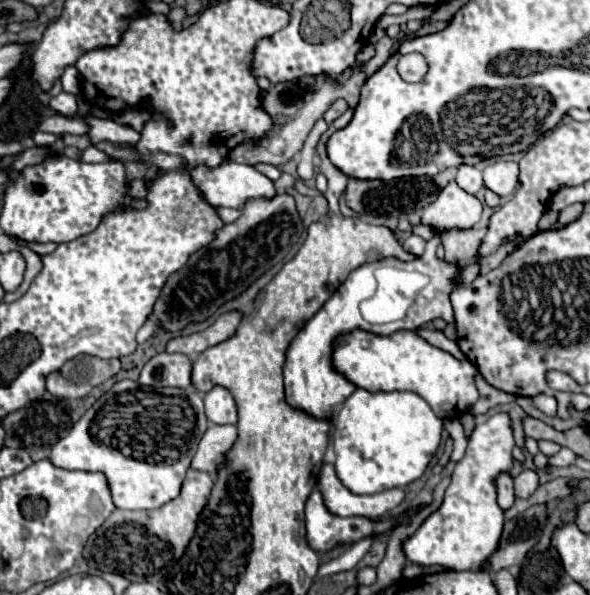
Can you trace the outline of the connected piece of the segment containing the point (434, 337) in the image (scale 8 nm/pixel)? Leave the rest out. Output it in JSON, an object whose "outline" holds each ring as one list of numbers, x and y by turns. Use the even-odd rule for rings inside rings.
{"outline":[[420,328,420,330,418,330,418,334,420,334,424,340,428,340,432,346,436,346,436,348,440,348,440,350,450,352,454,358,458,358,458,360,466,360,464,352,460,352,458,344,456,344,454,340,448,340,440,330,424,330,424,328]]}

